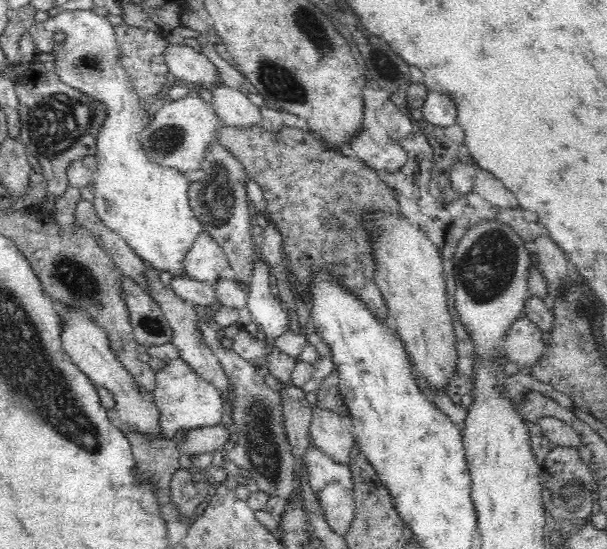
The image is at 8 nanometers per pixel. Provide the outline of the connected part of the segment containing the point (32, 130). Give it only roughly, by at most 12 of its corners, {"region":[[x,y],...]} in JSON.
{"region":[[37,52],[16,83],[20,142],[47,194],[96,153],[107,107]]}

